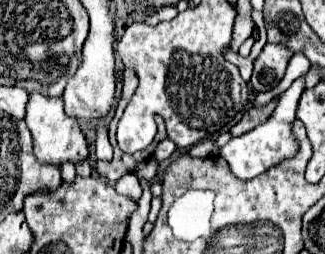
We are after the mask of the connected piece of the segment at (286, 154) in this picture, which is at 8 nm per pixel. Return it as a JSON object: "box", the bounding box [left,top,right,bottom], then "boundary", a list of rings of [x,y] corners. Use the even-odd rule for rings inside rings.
{"box":[219,78,305,180],"boundary":[[[297,78],[289,90],[285,90],[279,98],[279,104],[275,108],[275,112],[269,116],[267,122],[259,124],[255,130],[251,132],[245,132],[243,136],[237,136],[237,138],[231,138],[221,150],[219,154],[225,158],[225,162],[229,164],[231,172],[241,178],[241,180],[251,180],[255,176],[259,176],[263,170],[271,168],[275,162],[281,162],[283,158],[291,158],[295,156],[297,152],[297,142],[291,134],[291,122],[295,120],[295,110],[297,110],[297,102],[299,102],[299,96],[305,88],[305,78]]]}

